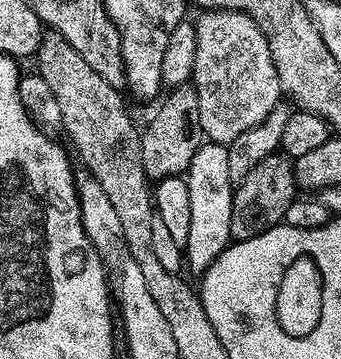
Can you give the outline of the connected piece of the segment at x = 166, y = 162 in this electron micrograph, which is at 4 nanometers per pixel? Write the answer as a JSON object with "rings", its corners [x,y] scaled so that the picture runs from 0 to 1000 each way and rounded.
{"rings":[[[537,231],[501,245],[490,262],[466,279],[469,301],[449,315],[446,334],[425,354],[419,348],[408,368],[416,471],[437,504],[466,504],[513,487],[537,490],[569,426],[604,387],[592,348],[584,345],[581,259],[566,234]]]}

